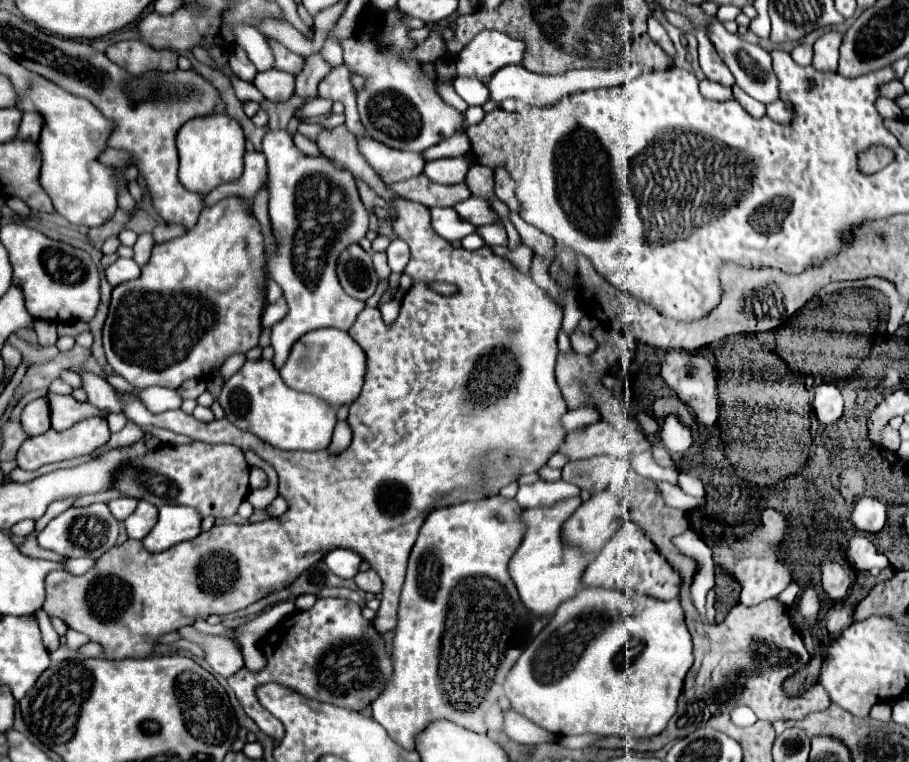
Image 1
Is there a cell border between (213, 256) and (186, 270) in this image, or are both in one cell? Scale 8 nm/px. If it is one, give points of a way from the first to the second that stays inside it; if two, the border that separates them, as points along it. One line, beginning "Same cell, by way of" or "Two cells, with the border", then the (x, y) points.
Same cell, by way of (199, 267)

